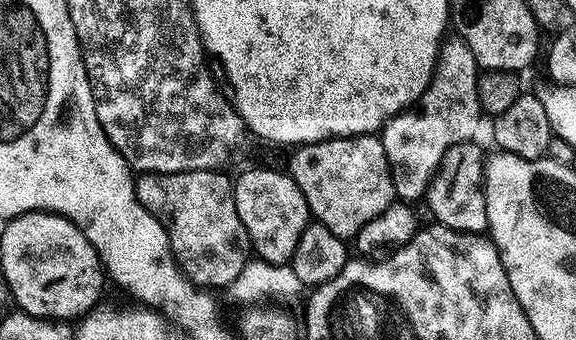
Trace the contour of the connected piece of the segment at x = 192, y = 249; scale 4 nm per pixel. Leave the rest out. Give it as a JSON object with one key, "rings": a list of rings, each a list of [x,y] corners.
{"rings":[[[195,170],[194,172],[147,172],[136,177],[135,183],[137,185],[137,197],[144,208],[155,217],[158,222],[165,226],[167,234],[169,235],[169,244],[173,247],[173,258],[177,261],[185,277],[188,278],[192,284],[199,288],[206,290],[218,290],[217,288],[228,289],[230,285],[235,282],[235,278],[239,276],[239,272],[243,270],[243,266],[251,259],[251,245],[249,242],[249,235],[243,226],[243,222],[239,222],[239,210],[235,210],[235,198],[233,197],[233,180],[230,177],[225,177],[224,171],[218,170],[215,172],[208,172],[208,170]]]}

